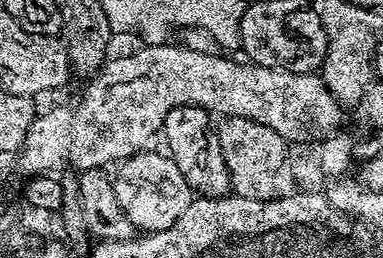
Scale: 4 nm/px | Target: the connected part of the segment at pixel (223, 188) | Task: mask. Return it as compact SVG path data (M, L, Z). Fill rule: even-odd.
M181 105L172 110L166 117L164 137L169 156L184 175L195 194L203 197L225 197L231 192L230 176L220 147L220 139L212 128L211 114L199 105ZM211 121L211 125L210 125Z

